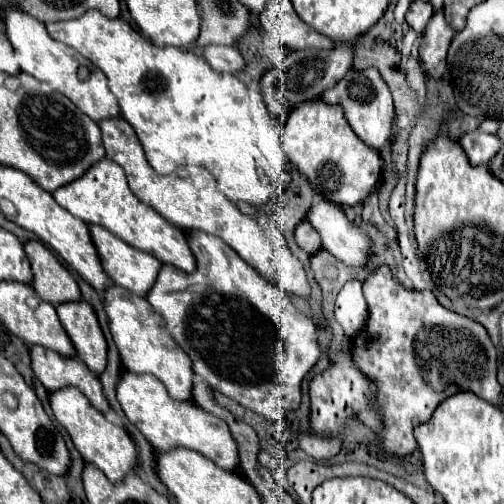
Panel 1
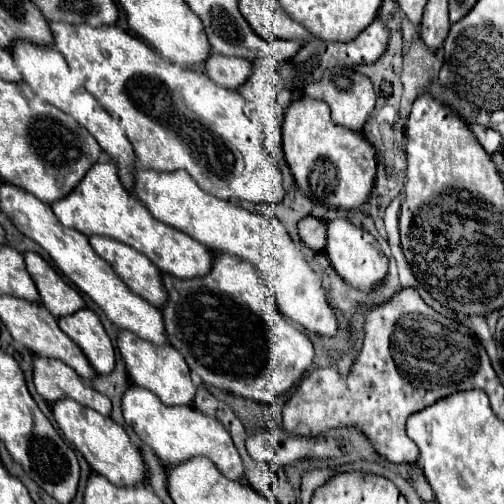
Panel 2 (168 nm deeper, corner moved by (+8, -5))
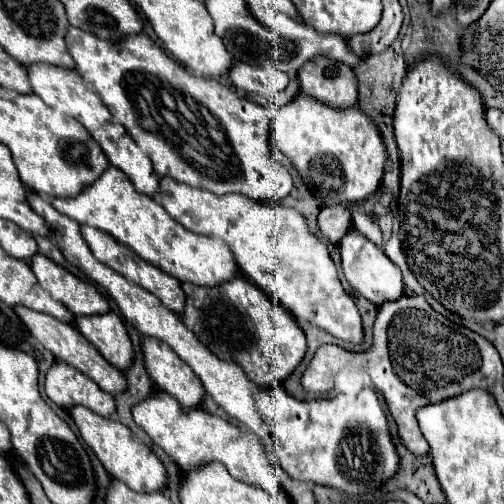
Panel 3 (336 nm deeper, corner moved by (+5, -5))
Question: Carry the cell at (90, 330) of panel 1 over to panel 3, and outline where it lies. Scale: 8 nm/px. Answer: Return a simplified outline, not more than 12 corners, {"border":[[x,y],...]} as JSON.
{"border":[[115,312],[77,316],[77,330],[119,370],[133,360]]}

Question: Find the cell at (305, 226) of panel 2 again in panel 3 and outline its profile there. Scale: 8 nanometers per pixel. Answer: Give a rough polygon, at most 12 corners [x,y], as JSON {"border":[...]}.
{"border":[[343,204],[319,212],[319,230],[337,244],[351,230]]}

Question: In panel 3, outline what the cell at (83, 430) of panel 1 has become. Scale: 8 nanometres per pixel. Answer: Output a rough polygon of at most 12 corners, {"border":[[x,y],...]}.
{"border":[[71,408],[105,470],[135,492],[167,484],[163,462],[131,430]]}

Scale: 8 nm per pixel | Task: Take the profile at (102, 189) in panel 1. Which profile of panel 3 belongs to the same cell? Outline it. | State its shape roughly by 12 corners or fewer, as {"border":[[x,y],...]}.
{"border":[[109,166],[51,204],[179,282],[241,274],[223,240],[183,228]]}

